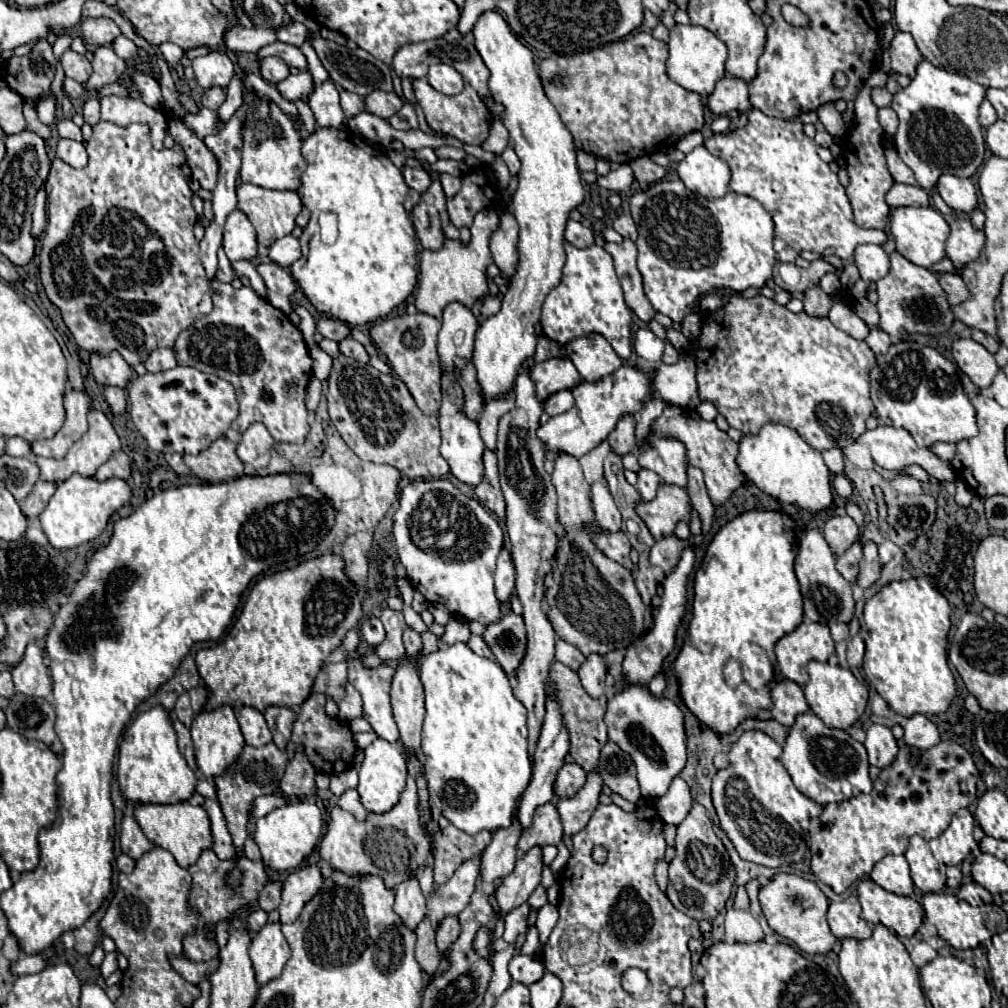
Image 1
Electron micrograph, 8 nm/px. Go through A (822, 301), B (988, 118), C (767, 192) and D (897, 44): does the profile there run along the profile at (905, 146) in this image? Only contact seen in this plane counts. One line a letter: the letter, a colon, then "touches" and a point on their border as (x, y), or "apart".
A: apart
B: touches (978, 114)
C: apart
D: touches (916, 68)

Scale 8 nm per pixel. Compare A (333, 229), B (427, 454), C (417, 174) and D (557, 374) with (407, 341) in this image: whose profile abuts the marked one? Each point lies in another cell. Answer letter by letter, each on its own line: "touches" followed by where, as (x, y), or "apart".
A: touches (378, 320)
B: touches (413, 396)
C: apart
D: apart

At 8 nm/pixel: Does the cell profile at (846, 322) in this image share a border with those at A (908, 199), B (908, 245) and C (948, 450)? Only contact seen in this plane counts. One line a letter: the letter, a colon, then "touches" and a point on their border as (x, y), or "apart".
A: apart
B: apart
C: apart

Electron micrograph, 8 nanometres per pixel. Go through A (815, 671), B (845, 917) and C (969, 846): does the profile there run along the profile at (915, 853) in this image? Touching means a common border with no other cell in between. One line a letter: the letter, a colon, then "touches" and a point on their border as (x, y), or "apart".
A: apart
B: apart
C: touches (933, 855)

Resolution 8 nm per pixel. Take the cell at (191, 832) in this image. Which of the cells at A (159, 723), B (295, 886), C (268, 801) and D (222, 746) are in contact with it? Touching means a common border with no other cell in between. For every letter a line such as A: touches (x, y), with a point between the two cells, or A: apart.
A: touches (159, 804)
B: apart
C: apart
D: apart

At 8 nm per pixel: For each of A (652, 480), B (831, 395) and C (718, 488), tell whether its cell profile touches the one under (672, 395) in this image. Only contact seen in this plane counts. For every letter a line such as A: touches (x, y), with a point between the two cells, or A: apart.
A: apart
B: touches (695, 375)
C: touches (681, 406)

